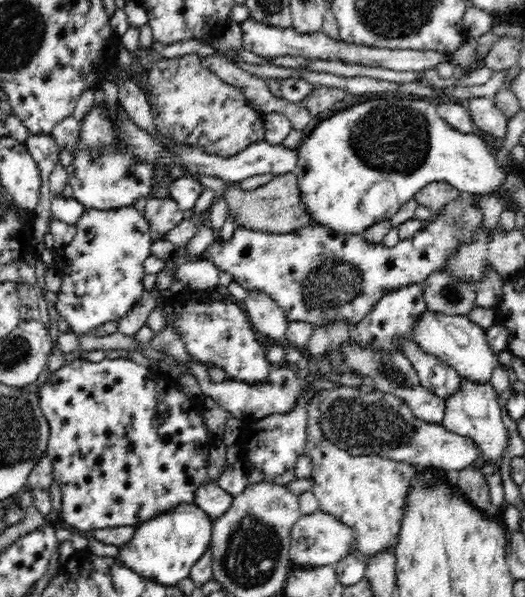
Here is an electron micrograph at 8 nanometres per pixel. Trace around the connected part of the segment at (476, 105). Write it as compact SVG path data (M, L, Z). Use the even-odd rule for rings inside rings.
M473 97L468 99L465 104L467 112L476 126L476 131L505 138L509 119L497 108L492 97Z

